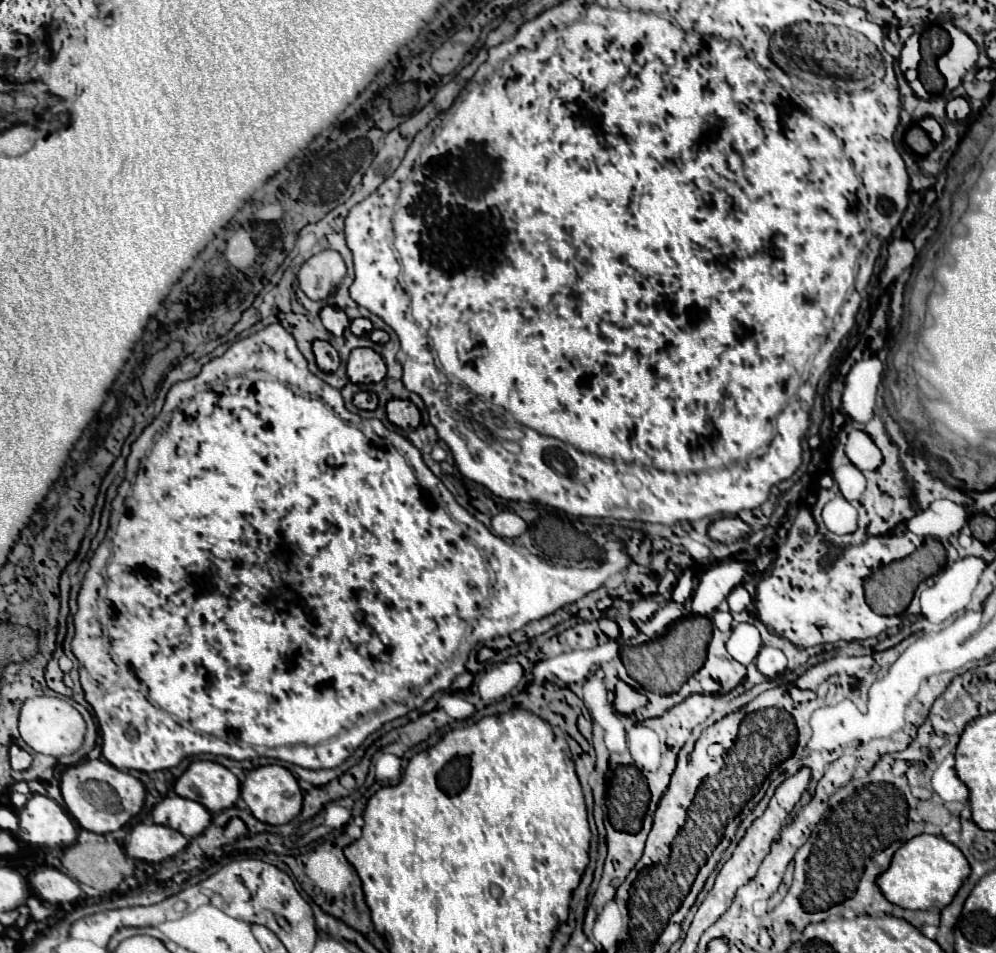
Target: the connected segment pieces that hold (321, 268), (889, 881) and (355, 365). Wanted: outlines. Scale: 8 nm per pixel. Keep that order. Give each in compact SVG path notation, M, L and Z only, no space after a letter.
M325 249L307 259L299 269L299 287L309 299L323 301L339 287L345 277L345 261L341 253Z
M917 835L895 851L891 865L877 877L877 887L887 901L903 909L943 909L951 903L967 875L969 863L955 845L935 835Z
M369 347L353 349L347 361L347 375L357 385L379 383L385 377L385 361L377 351Z

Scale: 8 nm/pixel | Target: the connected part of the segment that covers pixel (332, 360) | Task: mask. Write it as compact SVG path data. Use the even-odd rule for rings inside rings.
M315 341L313 343L313 353L317 359L317 365L325 373L333 373L339 367L339 353L329 341Z

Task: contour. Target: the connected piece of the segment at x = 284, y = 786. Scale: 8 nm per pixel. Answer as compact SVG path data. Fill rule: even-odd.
M265 765L265 767L251 769L247 773L245 781L241 783L241 799L247 803L253 817L259 819L261 823L283 825L283 823L289 823L301 811L303 793L301 793L301 789L297 785L297 779L285 767L281 767L281 765Z

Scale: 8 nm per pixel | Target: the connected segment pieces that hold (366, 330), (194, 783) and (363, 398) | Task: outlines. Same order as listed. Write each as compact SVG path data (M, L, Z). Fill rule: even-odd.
M357 317L357 319L351 321L349 329L351 329L355 335L369 335L369 333L373 331L373 323L371 323L369 319L365 319L365 317Z
M193 761L175 781L175 793L217 813L239 799L239 779L219 763Z
M359 391L355 397L353 397L353 403L355 407L359 409L369 409L373 411L377 407L377 395L371 393L371 391Z

